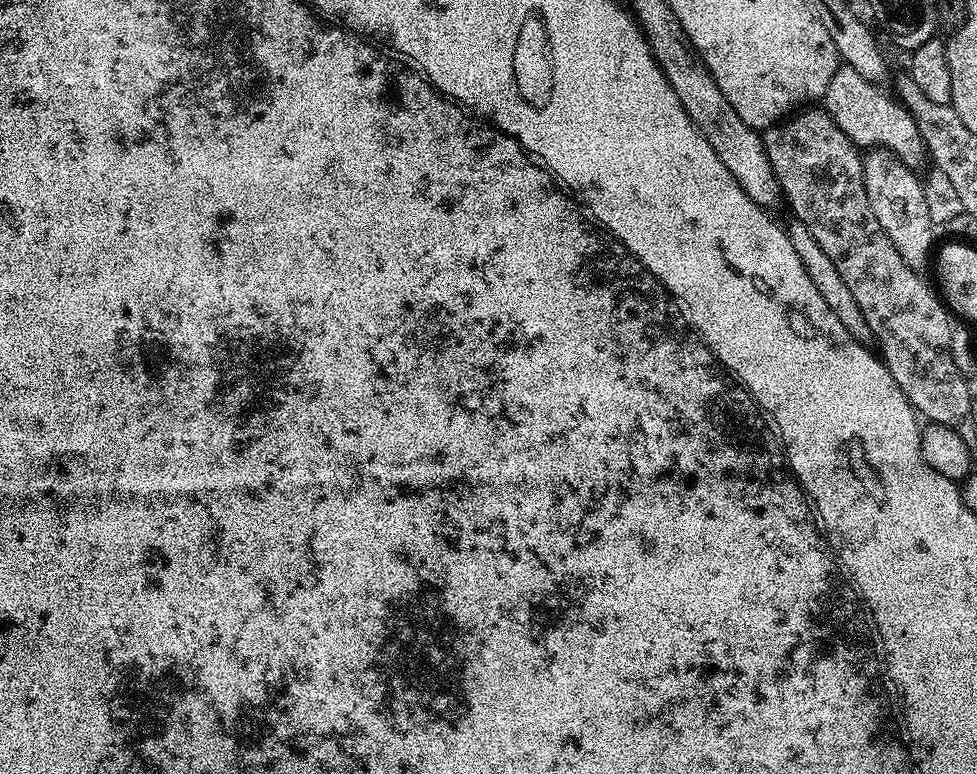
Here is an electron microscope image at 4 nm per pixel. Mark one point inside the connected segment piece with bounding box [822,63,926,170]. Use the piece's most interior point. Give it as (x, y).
(871, 117)

